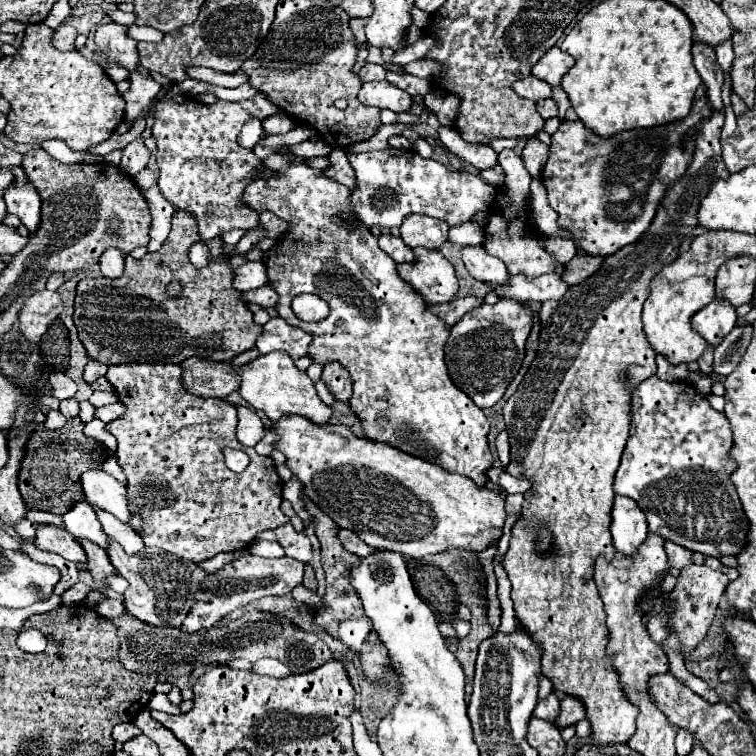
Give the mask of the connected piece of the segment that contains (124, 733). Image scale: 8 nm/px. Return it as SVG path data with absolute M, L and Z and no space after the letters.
M118 724L118 726L114 726L114 732L112 732L112 738L116 740L116 742L120 742L120 744L124 744L124 742L128 742L130 738L136 738L138 734L142 734L134 724Z

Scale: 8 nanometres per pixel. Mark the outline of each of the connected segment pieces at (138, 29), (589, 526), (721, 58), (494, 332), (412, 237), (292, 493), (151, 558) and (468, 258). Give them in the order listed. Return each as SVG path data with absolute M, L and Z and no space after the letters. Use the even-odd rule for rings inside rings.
M135 24L128 27L128 35L137 42L160 42L164 34L151 26L137 26Z
M724 108L722 110L716 110L710 118L702 120L694 130L692 134L696 132L696 140L694 140L694 156L692 156L692 162L688 164L686 168L686 174L682 178L678 178L676 182L672 182L656 210L656 216L650 224L650 228L642 234L642 238L638 238L636 242L624 246L622 250L618 250L616 254L612 256L606 256L604 258L604 264L600 266L600 270L596 274L592 274L590 278L586 278L586 282L580 282L580 284L574 284L574 286L568 286L564 298L560 300L554 300L554 302L542 302L542 306L538 308L538 318L540 318L540 344L538 344L538 350L536 350L536 358L532 360L528 372L524 374L524 380L520 382L518 390L506 400L506 404L502 406L502 416L504 416L504 422L506 422L506 432L508 432L508 438L510 438L510 464L506 466L506 472L510 472L512 476L518 476L518 478L528 478L532 482L532 488L524 494L524 504L522 504L522 516L520 520L514 524L512 528L512 538L510 538L510 546L508 546L508 552L504 554L504 560L502 560L502 566L512 582L512 602L514 602L514 612L516 612L516 622L520 624L520 628L536 642L542 646L542 656L540 656L540 664L542 664L542 672L544 676L552 682L554 686L554 692L558 694L564 694L564 696L574 696L578 698L584 708L586 708L586 720L590 722L590 730L592 730L592 738L594 738L594 744L596 746L608 746L608 744L626 744L632 736L634 736L634 730L636 730L636 716L638 716L638 710L634 704L628 702L628 698L624 696L622 688L620 688L620 682L618 682L618 674L616 670L610 666L612 662L604 658L606 654L606 644L608 644L608 630L606 630L606 614L604 614L604 604L600 600L600 594L598 594L598 588L594 584L594 560L598 554L606 556L606 560L612 560L614 556L614 544L612 544L612 536L610 536L610 506L612 506L612 500L614 500L614 490L612 490L612 484L614 484L614 474L616 474L616 468L620 464L620 454L626 446L626 440L628 440L628 426L630 426L630 398L632 398L632 390L634 390L634 384L636 382L642 382L650 376L656 374L656 352L650 348L650 342L646 340L644 336L644 330L642 330L642 306L648 298L648 290L650 290L650 280L670 262L676 260L676 256L680 254L680 244L682 240L698 226L698 206L702 202L702 198L710 192L710 186L714 182L718 182L720 178L728 178L730 172L726 170L724 162L722 162L722 152L720 152L720 132L722 132L722 126L724 126ZM540 526L546 526L552 536L554 536L554 548L550 554L538 554L536 552L536 542L538 542L538 530Z
M728 38L726 42L720 42L714 50L716 50L716 60L718 60L720 68L726 72L726 70L732 66L732 60L734 60L734 54L732 54L732 40Z
M498 300L494 306L482 304L470 312L466 312L450 328L450 336L448 336L448 342L444 346L448 374L450 374L452 382L458 388L462 388L474 400L474 404L478 404L482 410L492 408L502 398L508 384L512 382L512 378L520 370L522 360L524 360L524 344L526 344L526 338L530 334L530 328L532 328L532 314L528 312L526 306L522 306L520 302L514 302L514 300Z
M410 214L410 218L402 220L400 226L400 236L406 246L424 246L430 250L438 250L446 240L448 240L448 228L446 222L430 218L430 216L420 216L420 214Z
M290 478L288 482L284 482L284 498L292 504L292 508L296 510L296 514L304 520L304 522L310 522L310 514L306 510L302 510L302 498L300 498L300 492L302 492L302 484L296 480L296 478Z
M110 538L110 550L106 552L112 566L116 568L116 574L126 578L130 584L128 590L124 592L124 608L132 616L152 626L178 628L184 622L188 610L194 604L192 596L196 594L196 584L200 582L200 578L202 580L206 578L206 572L202 572L194 562L180 560L174 554L166 554L158 548L146 546L136 554L126 554L122 546L112 538ZM184 590L188 592L188 596L184 596Z
M466 246L462 250L462 260L470 276L480 282L490 286L506 286L506 282L510 282L510 274L502 260L490 256L482 246Z

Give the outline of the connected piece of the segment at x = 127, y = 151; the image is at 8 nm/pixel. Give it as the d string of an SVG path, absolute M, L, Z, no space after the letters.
M136 138L132 144L128 144L122 150L120 168L126 172L140 172L148 166L148 160L150 160L150 150L144 146L142 138Z

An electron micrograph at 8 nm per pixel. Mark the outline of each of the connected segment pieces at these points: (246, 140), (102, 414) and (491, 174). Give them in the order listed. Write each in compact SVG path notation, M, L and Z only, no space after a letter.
M250 118L250 120L244 124L242 132L238 134L238 144L240 144L240 146L246 146L246 148L254 148L256 142L259 142L263 134L262 122L256 120L256 118Z
M116 402L116 404L110 404L110 406L100 406L100 408L96 408L94 418L102 420L102 422L110 422L110 420L118 418L122 412L124 412L124 408L120 406L120 402Z
M497 164L494 168L480 171L480 176L494 187L500 187L504 182L504 172L502 167Z

